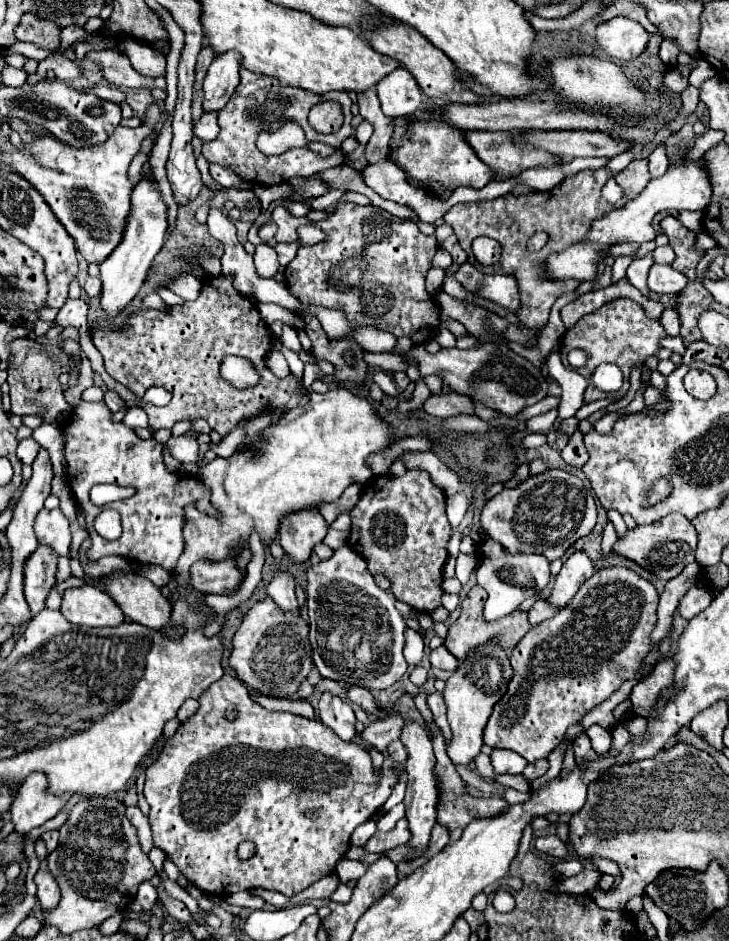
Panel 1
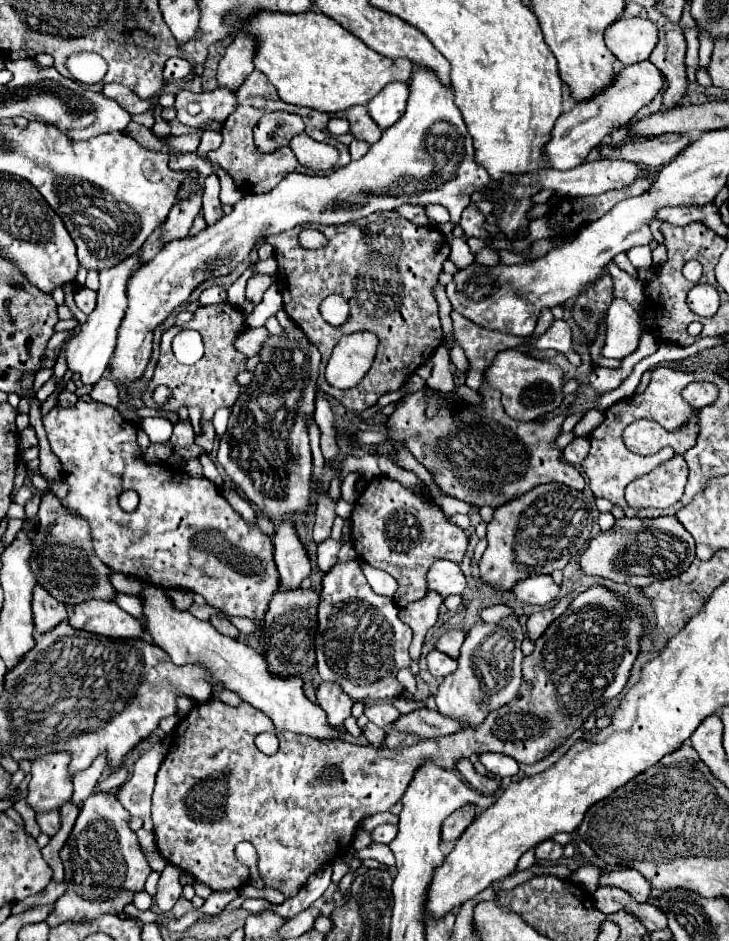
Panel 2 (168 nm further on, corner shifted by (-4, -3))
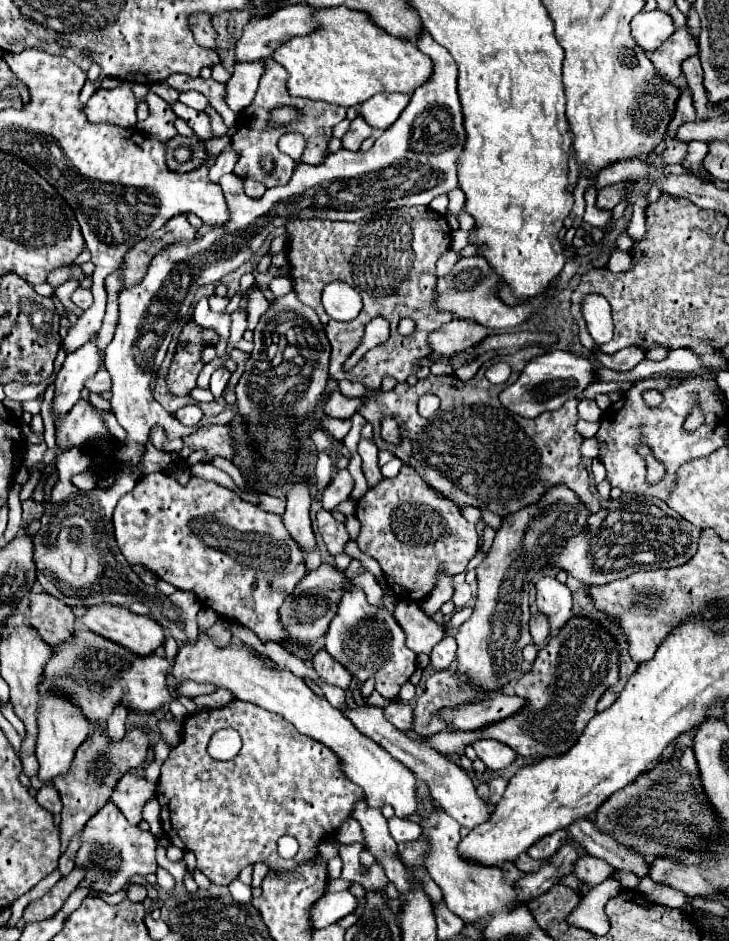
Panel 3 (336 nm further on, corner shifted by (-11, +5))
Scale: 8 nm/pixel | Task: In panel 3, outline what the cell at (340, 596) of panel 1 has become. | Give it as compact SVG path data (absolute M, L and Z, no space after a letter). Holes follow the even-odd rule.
M361 588L347 590L339 604L339 612L327 630L325 648L335 660L347 666L357 680L365 682L369 676L373 676L375 690L383 698L395 700L401 686L415 672L417 654L405 646L405 634L391 616L391 612L395 610L393 596L383 596L383 604L385 608L373 608L371 604L367 604L365 592Z

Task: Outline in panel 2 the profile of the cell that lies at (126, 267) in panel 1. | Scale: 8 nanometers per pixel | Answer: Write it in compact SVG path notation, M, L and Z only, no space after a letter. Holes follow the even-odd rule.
M132 254L130 258L122 260L118 266L102 270L100 272L100 288L98 288L98 304L92 314L88 314L86 324L80 328L80 334L70 342L66 350L66 360L68 360L68 370L80 378L84 384L94 384L102 378L102 372L110 364L110 358L114 354L116 346L116 336L118 336L118 326L122 324L122 318L126 314L128 298L126 298L126 286L128 280L132 278L134 270L142 266L140 254Z

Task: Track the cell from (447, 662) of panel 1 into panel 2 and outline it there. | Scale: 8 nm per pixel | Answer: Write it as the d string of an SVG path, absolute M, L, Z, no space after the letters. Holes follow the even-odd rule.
M432 650L432 652L426 656L426 660L428 660L428 670L430 670L432 676L444 678L444 676L452 674L452 672L458 668L456 660L450 658L450 656L446 656L446 654L442 654L440 650Z

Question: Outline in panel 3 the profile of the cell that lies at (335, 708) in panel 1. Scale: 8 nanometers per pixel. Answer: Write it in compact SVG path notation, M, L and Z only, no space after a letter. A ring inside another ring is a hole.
M321 648L315 656L313 656L313 668L317 670L317 674L333 684L333 686L341 686L343 690L347 690L351 686L351 672L345 670L345 666L341 666L333 656L329 656L329 652L325 648Z

